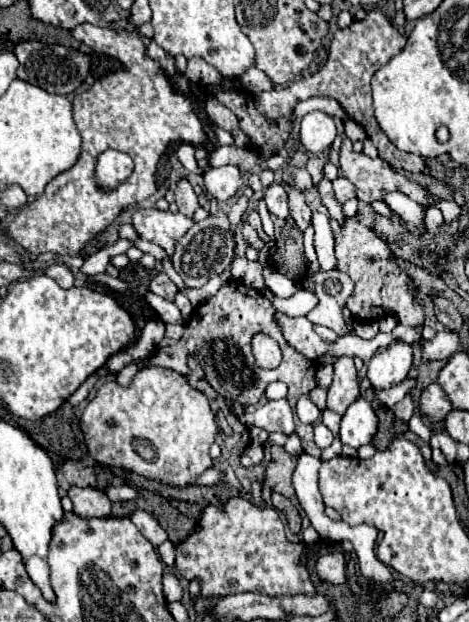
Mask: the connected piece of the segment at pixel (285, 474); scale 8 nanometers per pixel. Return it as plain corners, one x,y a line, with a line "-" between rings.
271,446
271,462
267,466
265,472
265,482
263,482
263,500
266,506
272,507
271,496
274,492
287,496
298,509
302,509
297,501
295,492
293,492
293,484
291,484
291,476
295,470
295,462
297,458
287,454
281,446

